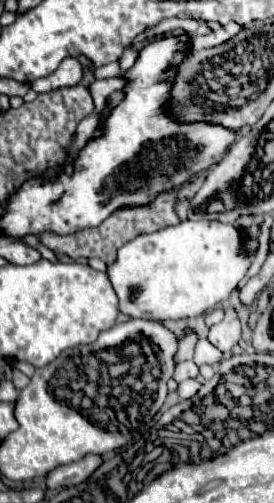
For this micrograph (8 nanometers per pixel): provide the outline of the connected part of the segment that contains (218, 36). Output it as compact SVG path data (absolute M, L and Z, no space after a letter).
M230 22L222 26L216 31L212 31L208 35L194 35L194 49L192 51L200 51L200 49L211 48L227 42L241 31L242 27L235 22Z

